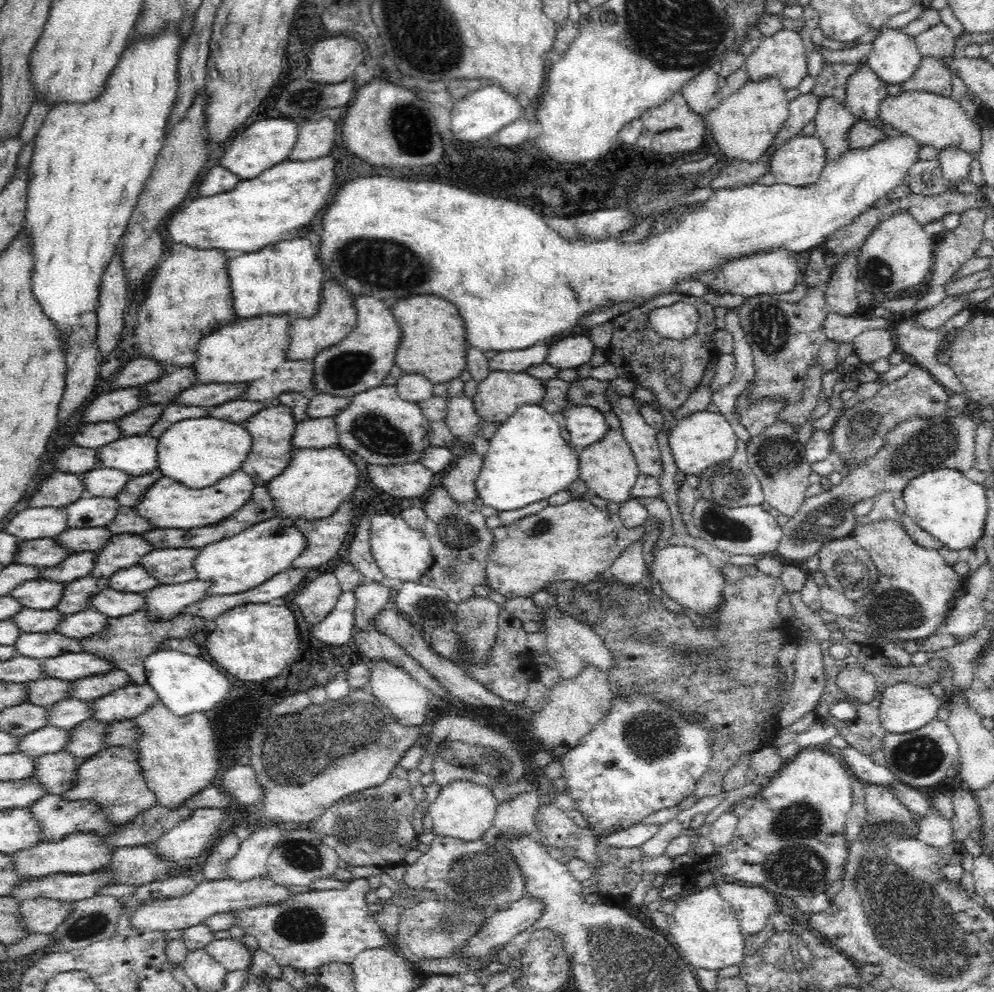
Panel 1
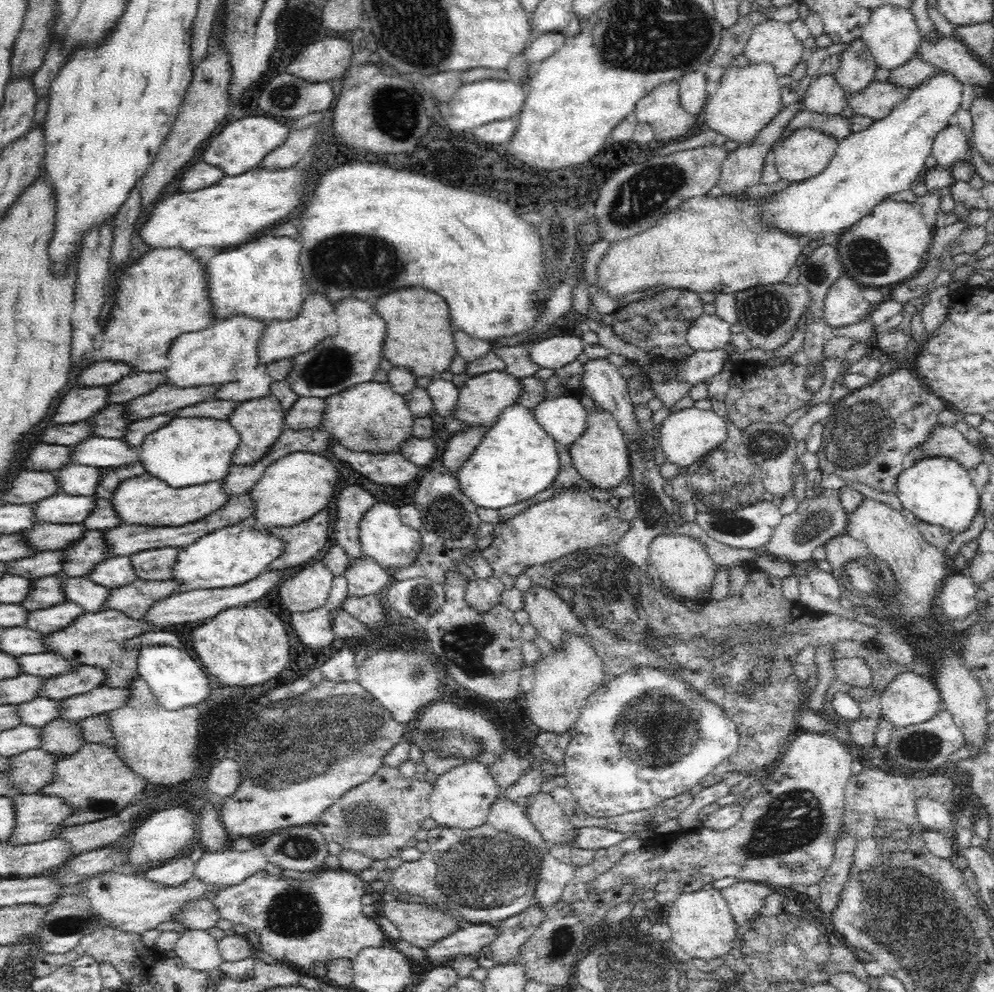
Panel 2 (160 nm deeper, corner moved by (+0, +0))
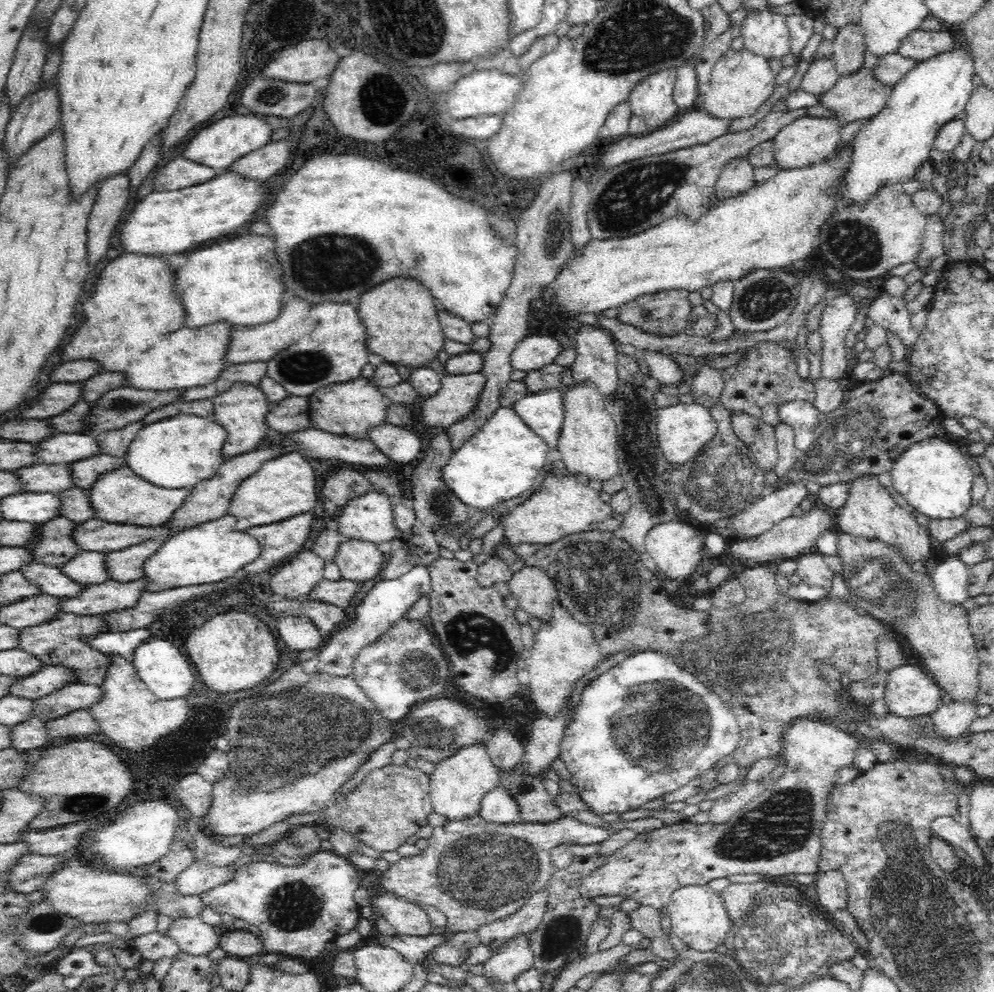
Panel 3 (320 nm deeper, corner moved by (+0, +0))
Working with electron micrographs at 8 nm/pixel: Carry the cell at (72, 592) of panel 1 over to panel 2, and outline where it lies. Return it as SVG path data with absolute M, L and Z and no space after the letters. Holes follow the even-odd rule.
M57 575L35 578L31 581L29 595L19 604L28 611L40 610L66 602L61 578Z

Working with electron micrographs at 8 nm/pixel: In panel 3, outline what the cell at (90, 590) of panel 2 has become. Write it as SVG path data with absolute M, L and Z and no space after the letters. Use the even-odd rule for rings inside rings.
M32 561L17 571L21 572L26 580L33 582L42 593L56 598L73 597L83 589L82 584L70 580L55 566Z

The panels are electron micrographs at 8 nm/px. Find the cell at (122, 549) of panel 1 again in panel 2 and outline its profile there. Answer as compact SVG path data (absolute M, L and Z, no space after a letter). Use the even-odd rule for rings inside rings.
M84 529L82 538L71 542L61 551L65 558L61 572L71 577L87 577L99 562L112 557L106 548L103 531L98 529Z

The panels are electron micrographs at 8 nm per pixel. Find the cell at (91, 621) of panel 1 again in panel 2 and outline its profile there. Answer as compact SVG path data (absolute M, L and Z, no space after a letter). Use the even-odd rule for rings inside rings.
M66 601L50 608L28 611L25 627L42 633L58 632L82 613L86 612L79 604Z

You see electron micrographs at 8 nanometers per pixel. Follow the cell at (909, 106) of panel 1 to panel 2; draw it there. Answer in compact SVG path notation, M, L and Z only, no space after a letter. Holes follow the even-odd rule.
M872 79L860 92L845 93L845 99L848 108L852 108L856 115L877 121L888 116L894 105L907 99L910 91L910 88L896 86L887 80L880 82Z

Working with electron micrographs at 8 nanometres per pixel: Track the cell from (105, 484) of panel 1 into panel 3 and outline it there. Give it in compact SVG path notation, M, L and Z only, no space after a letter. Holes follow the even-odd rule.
M36 463L27 467L14 469L15 474L26 492L57 492L72 490L74 477L67 465Z

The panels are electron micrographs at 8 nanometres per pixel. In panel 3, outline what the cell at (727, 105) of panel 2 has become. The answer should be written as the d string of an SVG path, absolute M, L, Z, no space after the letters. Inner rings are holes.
M728 49L714 64L711 77L709 80L710 90L706 94L700 96L698 100L698 108L702 108L704 112L718 119L736 120L749 117L759 110L763 100L774 92L774 72L770 69L769 59L764 56L758 56L748 49L732 50Z

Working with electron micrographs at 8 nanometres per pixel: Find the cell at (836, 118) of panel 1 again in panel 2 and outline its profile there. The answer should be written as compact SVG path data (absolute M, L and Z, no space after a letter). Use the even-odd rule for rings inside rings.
M834 75L816 77L804 93L803 106L812 112L841 115L847 106L844 89Z

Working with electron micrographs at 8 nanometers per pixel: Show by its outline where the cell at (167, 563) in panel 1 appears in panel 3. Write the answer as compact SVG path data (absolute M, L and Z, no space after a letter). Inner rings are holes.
M158 539L145 540L122 550L105 552L103 569L107 577L116 582L132 582L142 579L143 562L159 549Z

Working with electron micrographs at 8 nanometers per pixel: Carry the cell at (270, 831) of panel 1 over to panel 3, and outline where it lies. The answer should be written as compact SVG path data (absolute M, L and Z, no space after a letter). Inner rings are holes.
M198 860L178 874L174 883L177 891L184 896L199 895L215 886L228 883L237 870L233 862L228 866L214 866Z

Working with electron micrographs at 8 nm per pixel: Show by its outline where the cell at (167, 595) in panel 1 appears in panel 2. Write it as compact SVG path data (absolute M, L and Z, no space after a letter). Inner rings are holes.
M136 579L130 584L110 589L103 610L119 610L126 616L140 620L148 609L163 598L175 593L179 585L174 579L170 580L144 580Z

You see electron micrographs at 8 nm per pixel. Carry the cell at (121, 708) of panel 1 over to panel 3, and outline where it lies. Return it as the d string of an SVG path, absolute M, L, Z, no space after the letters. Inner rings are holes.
M74 682L48 694L38 700L34 700L34 716L42 721L56 720L62 716L68 716L70 712L78 712L92 708L96 702L102 700L101 686L81 684Z

